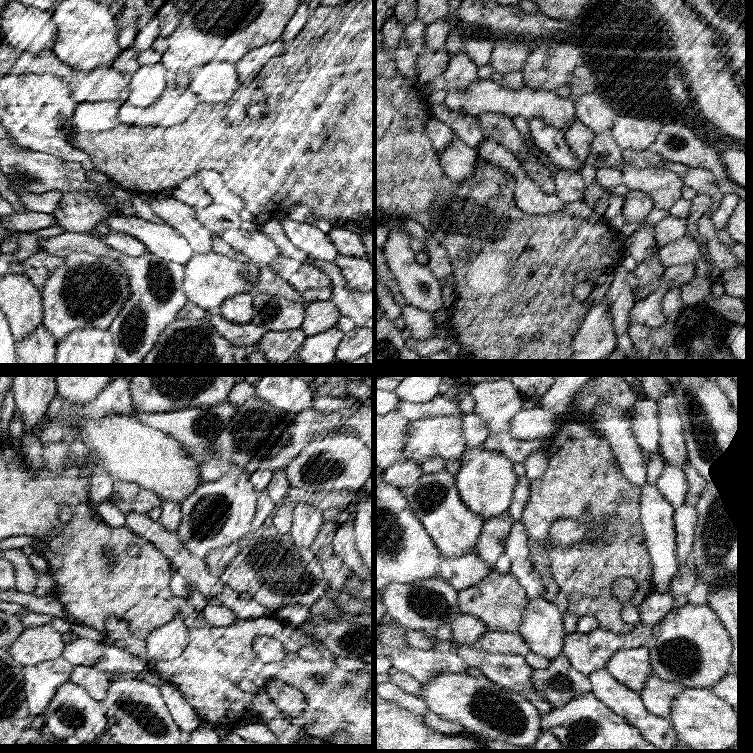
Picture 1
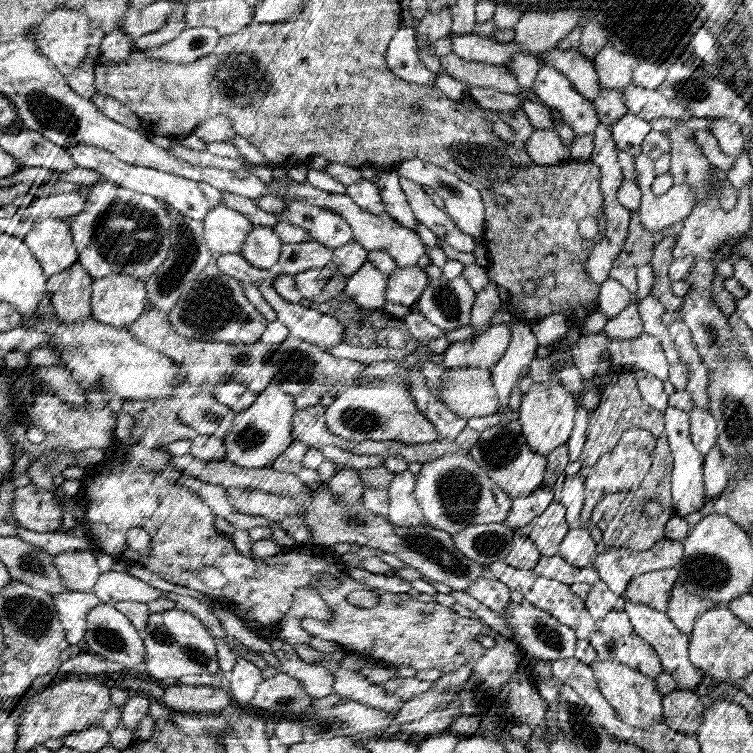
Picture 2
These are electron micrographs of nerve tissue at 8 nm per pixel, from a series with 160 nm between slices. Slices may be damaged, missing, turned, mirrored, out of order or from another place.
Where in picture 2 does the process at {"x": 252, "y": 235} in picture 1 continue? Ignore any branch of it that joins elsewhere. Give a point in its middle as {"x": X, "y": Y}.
{"x": 48, "y": 105}

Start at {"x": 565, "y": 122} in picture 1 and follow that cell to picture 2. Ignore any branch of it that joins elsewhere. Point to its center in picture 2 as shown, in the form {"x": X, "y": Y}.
{"x": 470, "y": 48}

